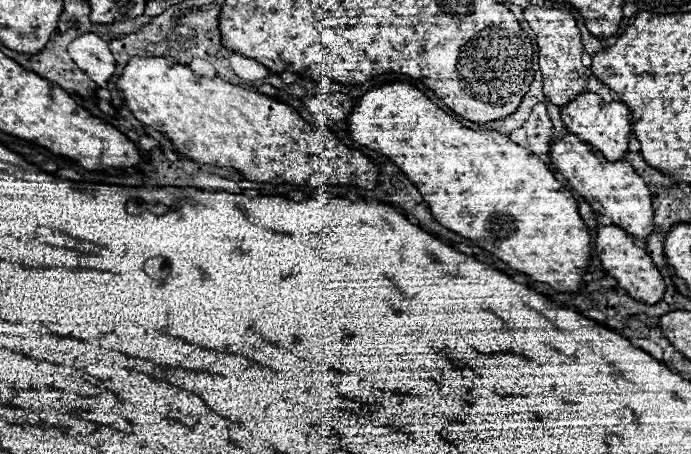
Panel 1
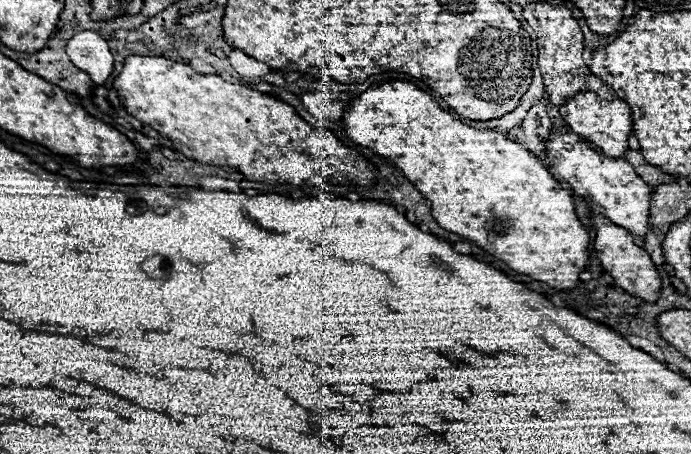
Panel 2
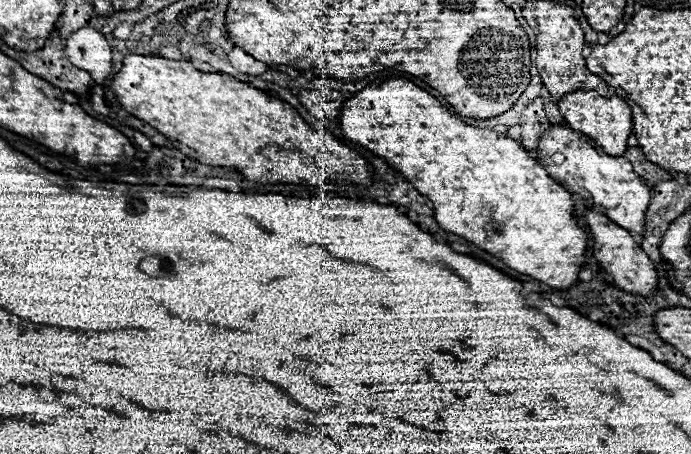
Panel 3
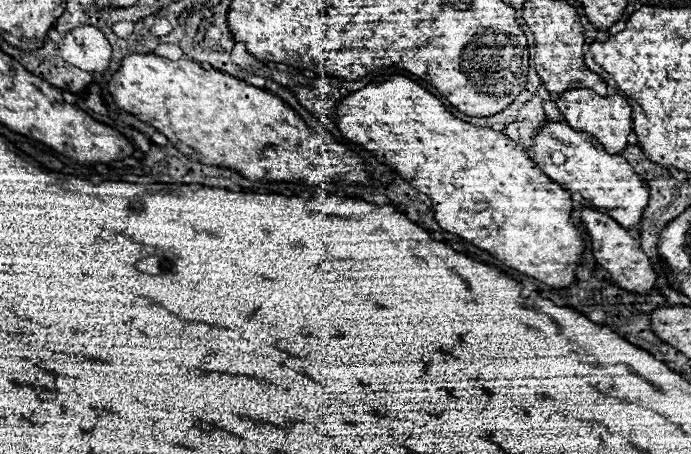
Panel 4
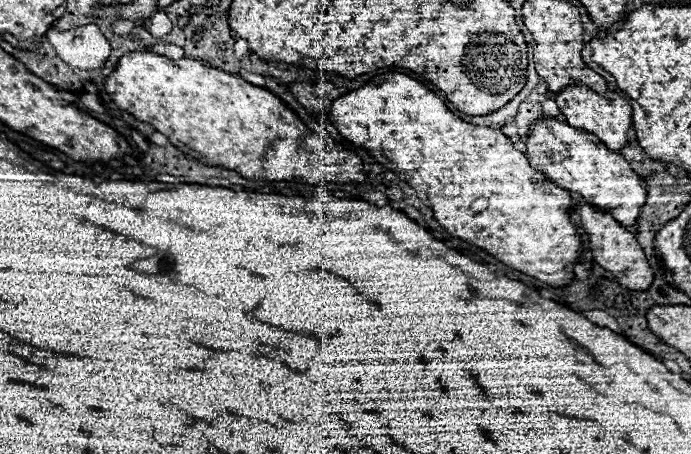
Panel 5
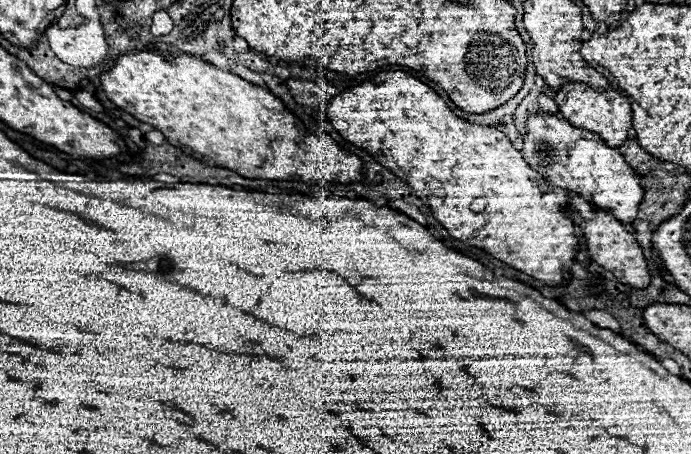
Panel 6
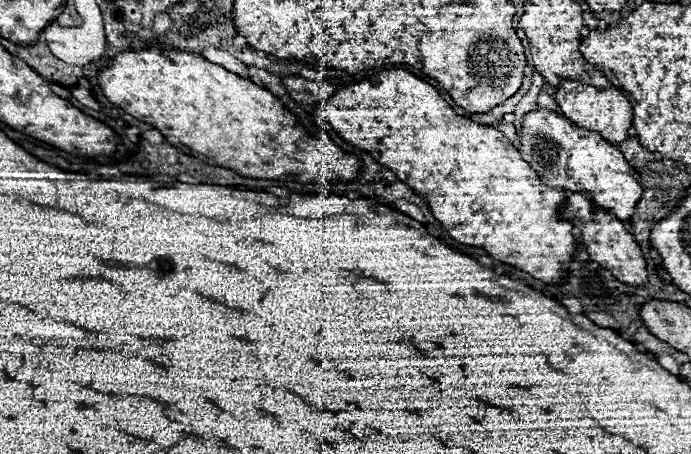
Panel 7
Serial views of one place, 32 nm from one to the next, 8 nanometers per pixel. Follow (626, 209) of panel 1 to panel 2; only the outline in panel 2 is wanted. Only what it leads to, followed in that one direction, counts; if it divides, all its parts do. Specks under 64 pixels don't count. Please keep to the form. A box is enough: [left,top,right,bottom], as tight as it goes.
[544,130,650,236]

